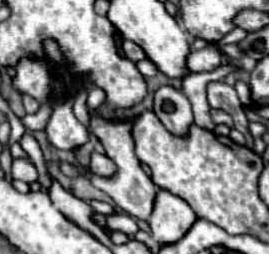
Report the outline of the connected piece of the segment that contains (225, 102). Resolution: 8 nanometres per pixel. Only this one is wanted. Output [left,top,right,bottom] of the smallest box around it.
[207,82,253,146]

